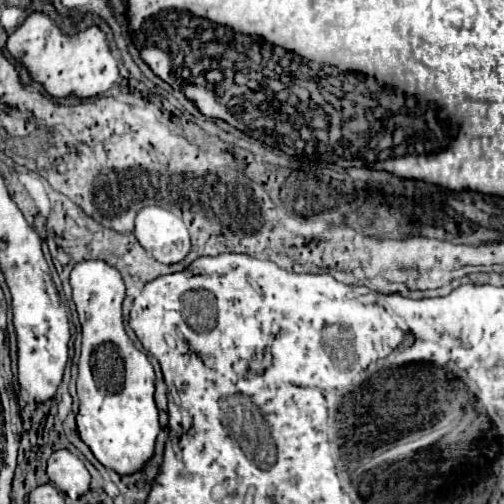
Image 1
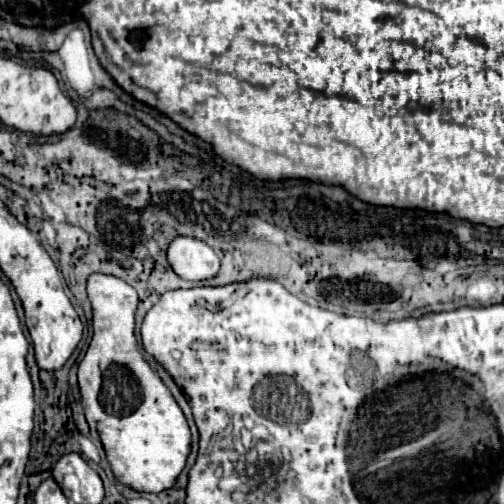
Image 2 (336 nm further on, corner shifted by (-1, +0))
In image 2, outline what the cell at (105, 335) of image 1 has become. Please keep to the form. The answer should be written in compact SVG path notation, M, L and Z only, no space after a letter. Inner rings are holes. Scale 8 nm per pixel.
M106 274L88 278L88 298L92 304L92 342L78 366L78 386L84 416L96 420L96 428L106 450L114 476L138 492L162 492L174 486L190 452L190 428L172 392L138 352L134 336L136 290Z

